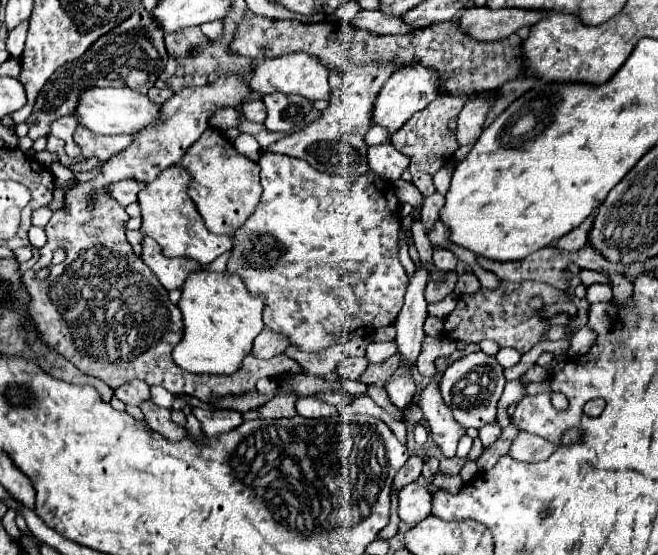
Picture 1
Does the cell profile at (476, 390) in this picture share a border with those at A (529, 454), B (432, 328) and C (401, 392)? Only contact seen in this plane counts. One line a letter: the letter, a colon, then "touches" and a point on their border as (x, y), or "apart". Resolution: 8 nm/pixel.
A: apart
B: apart
C: apart

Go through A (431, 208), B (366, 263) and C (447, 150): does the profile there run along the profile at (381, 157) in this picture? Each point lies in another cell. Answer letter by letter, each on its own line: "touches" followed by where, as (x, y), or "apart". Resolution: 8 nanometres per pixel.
A: apart
B: touches (381, 177)
C: touches (401, 153)

